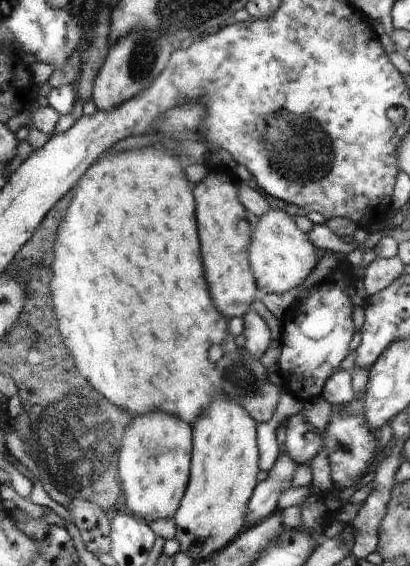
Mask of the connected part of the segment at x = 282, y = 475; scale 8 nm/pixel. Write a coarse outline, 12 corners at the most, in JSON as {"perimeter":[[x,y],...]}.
{"perimeter":[[281,446],[275,466],[258,484],[247,519],[259,523],[275,513],[290,488],[297,462]]}

